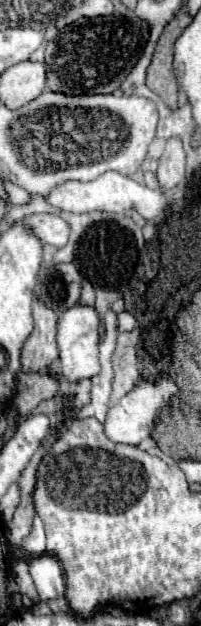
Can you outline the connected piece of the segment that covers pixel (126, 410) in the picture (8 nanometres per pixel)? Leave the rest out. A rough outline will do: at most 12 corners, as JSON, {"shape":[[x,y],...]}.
{"shape":[[173,370],[109,408],[107,438],[137,446],[179,388]]}

